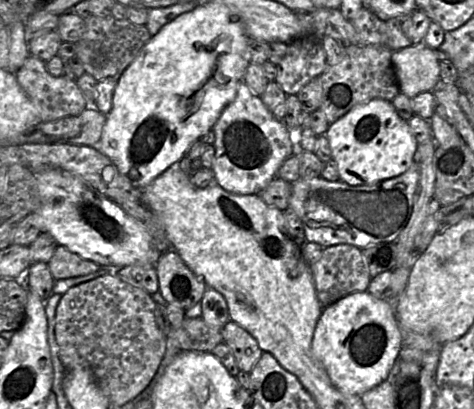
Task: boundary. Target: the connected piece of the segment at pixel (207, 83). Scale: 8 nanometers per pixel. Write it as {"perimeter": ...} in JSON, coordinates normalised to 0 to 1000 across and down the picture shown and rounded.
{"perimeter":[[[460,2],[422,7],[407,24],[373,39],[316,93],[283,149],[249,191],[238,227],[236,262],[230,276],[222,279],[224,298],[203,364],[228,384],[255,425],[272,433],[281,452],[293,460],[297,469],[297,462],[316,452],[365,399],[380,391],[414,342],[449,315],[470,269],[494,244],[502,210],[515,193],[519,169],[530,156],[523,132],[523,95],[525,86],[515,71],[504,37],[485,17]]]}

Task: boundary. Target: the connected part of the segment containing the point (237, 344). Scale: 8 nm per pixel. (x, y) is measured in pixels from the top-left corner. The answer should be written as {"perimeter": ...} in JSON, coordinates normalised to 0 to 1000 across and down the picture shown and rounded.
{"perimeter":[[[487,782],[475,792],[466,817],[470,839],[489,856],[504,905],[530,910],[555,863],[540,829]]]}

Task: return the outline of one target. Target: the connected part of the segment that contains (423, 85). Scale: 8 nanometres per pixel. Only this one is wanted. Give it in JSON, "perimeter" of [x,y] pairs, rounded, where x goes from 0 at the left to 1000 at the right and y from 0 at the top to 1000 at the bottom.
{"perimeter":[[[895,108],[869,110],[829,125],[825,152],[844,225],[865,242],[890,225],[909,225],[928,196],[928,149],[918,120]]]}

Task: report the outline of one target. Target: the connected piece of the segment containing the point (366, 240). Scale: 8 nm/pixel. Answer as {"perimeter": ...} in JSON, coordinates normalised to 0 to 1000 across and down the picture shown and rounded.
{"perimeter":[[[876,396],[844,430],[774,455],[741,455],[717,440],[700,445],[679,433],[658,438],[633,435],[614,447],[616,465],[610,509],[637,540],[646,592],[671,594],[684,606],[711,597],[736,597],[766,611],[797,594],[835,589],[835,582],[854,557],[869,523],[882,443],[884,411]]]}

